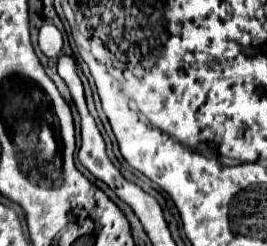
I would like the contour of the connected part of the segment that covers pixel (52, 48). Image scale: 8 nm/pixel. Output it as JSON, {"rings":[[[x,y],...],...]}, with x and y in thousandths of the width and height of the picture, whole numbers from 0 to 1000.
{"rings":[[[150,110],[142,183],[172,232],[217,232],[232,199],[232,134],[210,110]]]}

